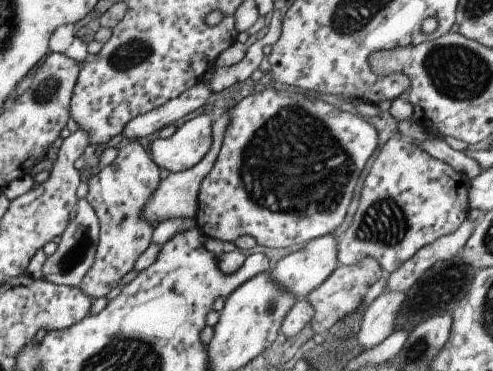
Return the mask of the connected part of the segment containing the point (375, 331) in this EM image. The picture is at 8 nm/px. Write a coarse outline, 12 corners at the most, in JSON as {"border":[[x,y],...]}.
{"border":[[382,293],[365,309],[356,343],[361,352],[391,335],[406,301]]}

